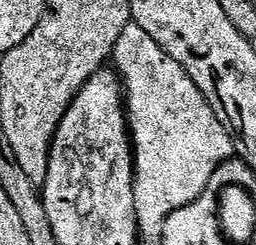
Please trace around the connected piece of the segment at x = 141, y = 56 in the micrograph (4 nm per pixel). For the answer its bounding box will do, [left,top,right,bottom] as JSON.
[113,21,236,228]

